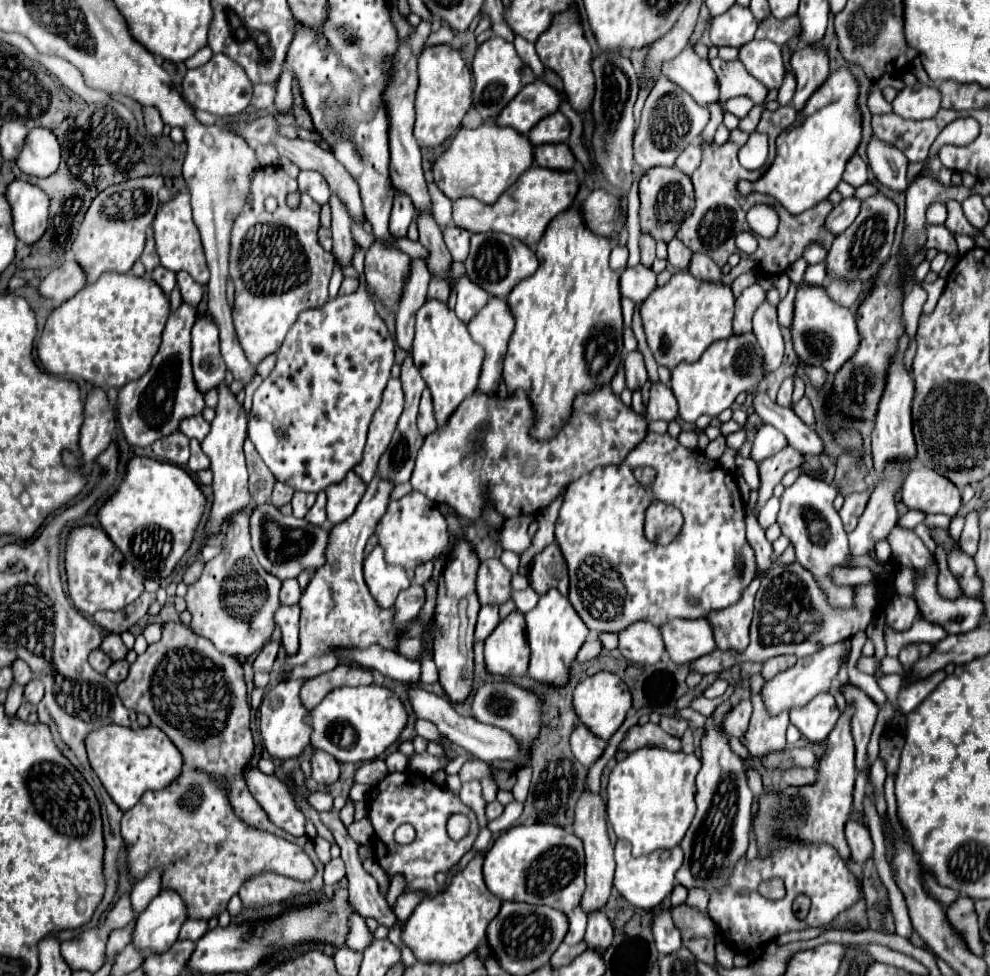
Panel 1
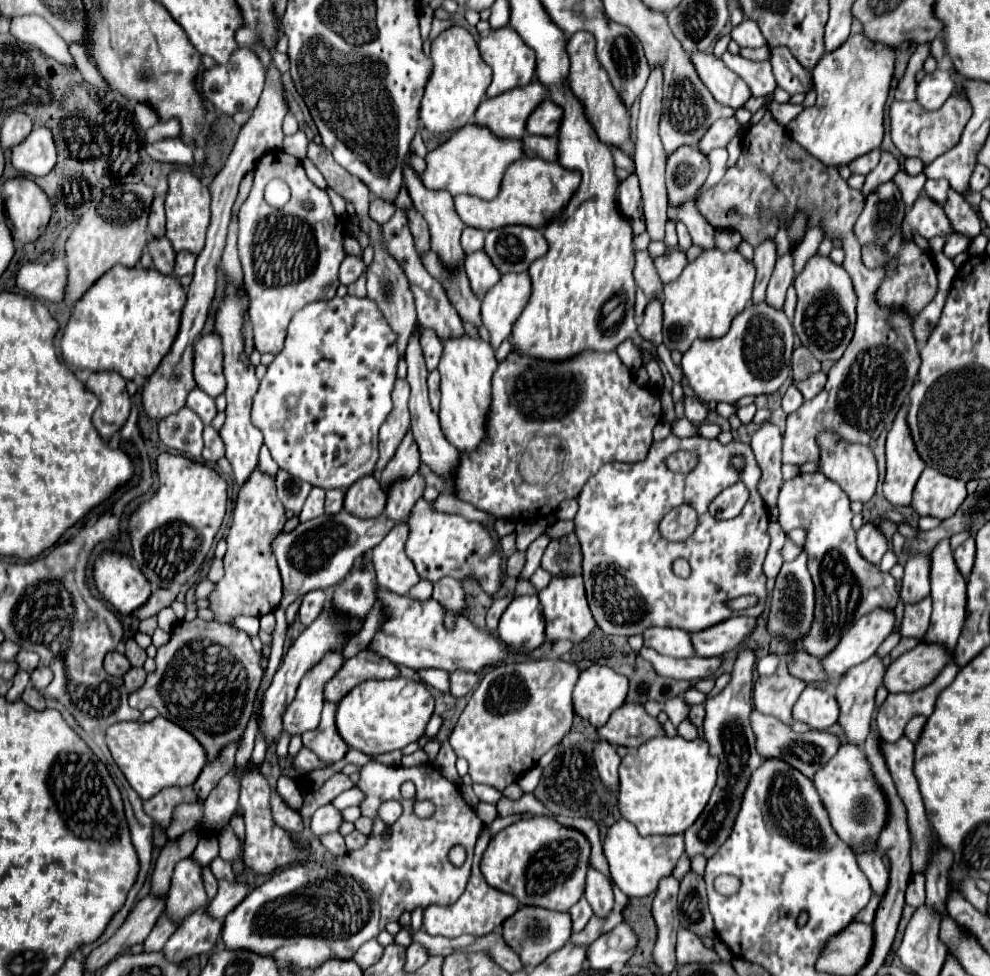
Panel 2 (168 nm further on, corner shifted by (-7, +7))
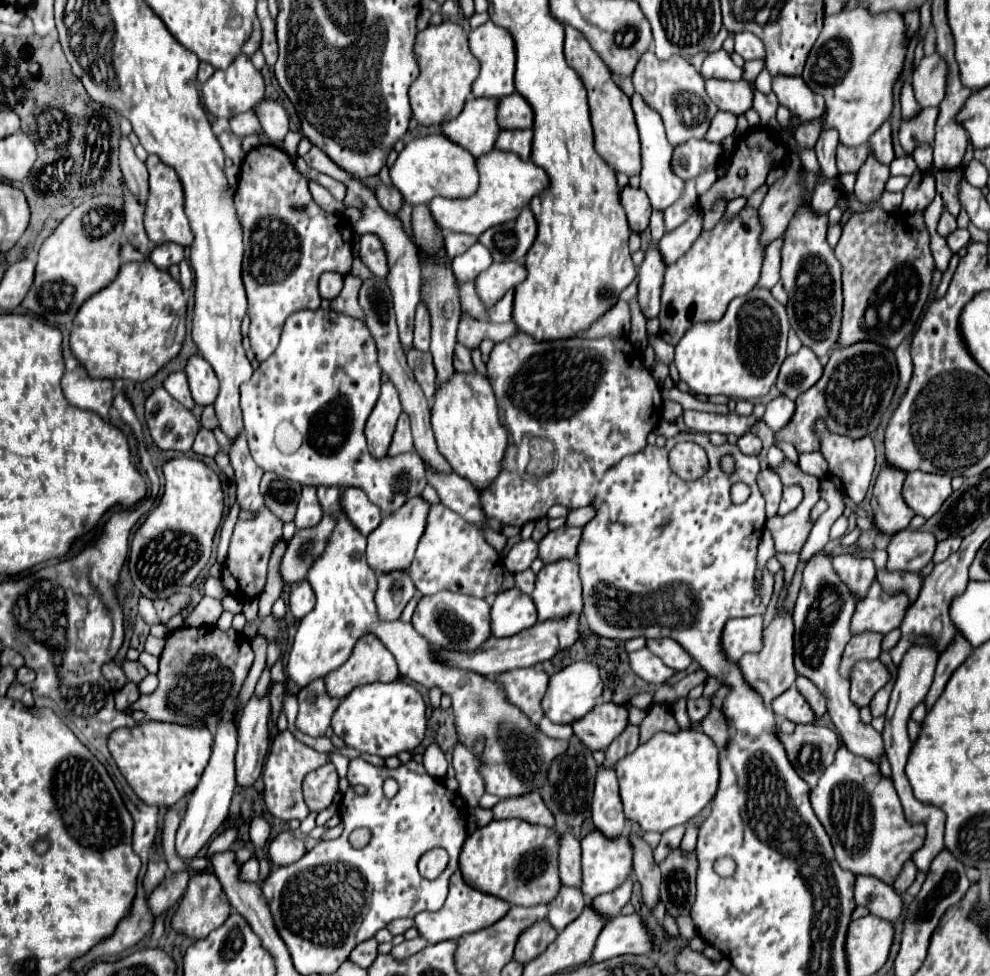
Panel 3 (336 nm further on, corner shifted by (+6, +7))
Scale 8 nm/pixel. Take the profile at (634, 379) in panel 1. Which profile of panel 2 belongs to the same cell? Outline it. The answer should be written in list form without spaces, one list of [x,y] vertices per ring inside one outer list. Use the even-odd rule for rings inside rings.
[[[653,299],[643,315],[643,323],[639,325],[639,335],[649,341],[653,347],[661,345],[661,301]]]

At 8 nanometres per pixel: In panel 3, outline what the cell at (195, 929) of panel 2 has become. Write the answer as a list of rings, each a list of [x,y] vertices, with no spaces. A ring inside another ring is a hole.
[[[196,873],[190,877],[180,909],[172,917],[172,929],[200,939],[222,925],[228,915],[230,903],[224,897],[220,881],[212,873]]]

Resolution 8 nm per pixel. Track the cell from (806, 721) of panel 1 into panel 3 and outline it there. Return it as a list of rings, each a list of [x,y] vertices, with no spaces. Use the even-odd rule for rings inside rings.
[[[794,685],[772,701],[772,709],[774,713],[790,719],[792,723],[812,723],[814,721],[814,713],[810,705],[806,703],[806,699],[800,695],[800,691]]]

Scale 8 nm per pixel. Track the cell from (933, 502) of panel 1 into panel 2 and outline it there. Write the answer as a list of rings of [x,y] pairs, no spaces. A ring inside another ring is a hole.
[[[927,467],[915,485],[911,507],[921,517],[931,515],[937,519],[947,519],[963,505],[965,497],[967,491],[963,481],[947,477],[933,467]]]

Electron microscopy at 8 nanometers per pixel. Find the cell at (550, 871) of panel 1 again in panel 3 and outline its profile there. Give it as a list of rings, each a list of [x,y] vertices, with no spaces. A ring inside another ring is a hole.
[[[490,821],[488,825],[478,827],[464,841],[458,865],[466,885],[502,897],[510,905],[548,905],[554,893],[558,893],[560,889],[556,861],[556,831],[548,827],[528,825],[526,821]]]

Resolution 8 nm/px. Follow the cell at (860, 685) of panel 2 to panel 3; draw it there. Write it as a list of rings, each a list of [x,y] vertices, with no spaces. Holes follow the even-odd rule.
[[[858,633],[850,639],[850,643],[846,645],[842,663],[840,663],[840,675],[848,679],[848,669],[852,669],[852,665],[860,659],[878,659],[880,655],[880,643],[882,643],[882,635],[880,633]]]

